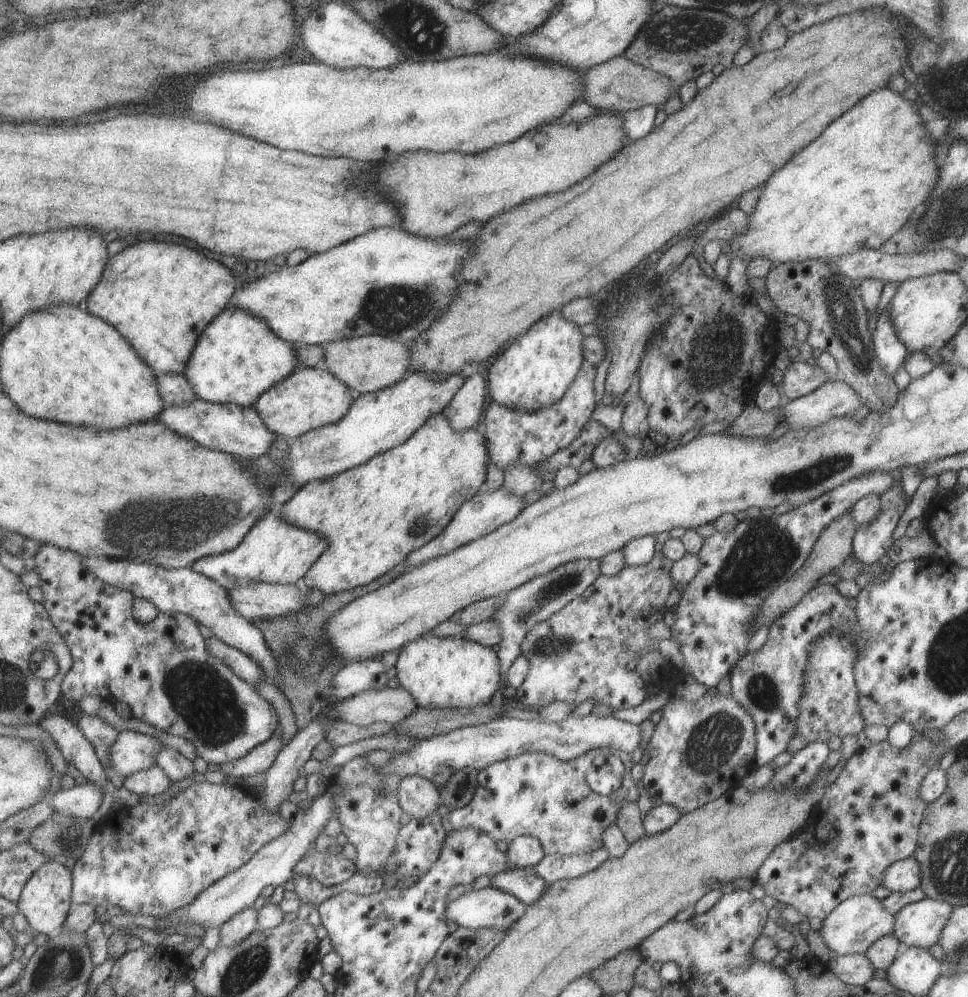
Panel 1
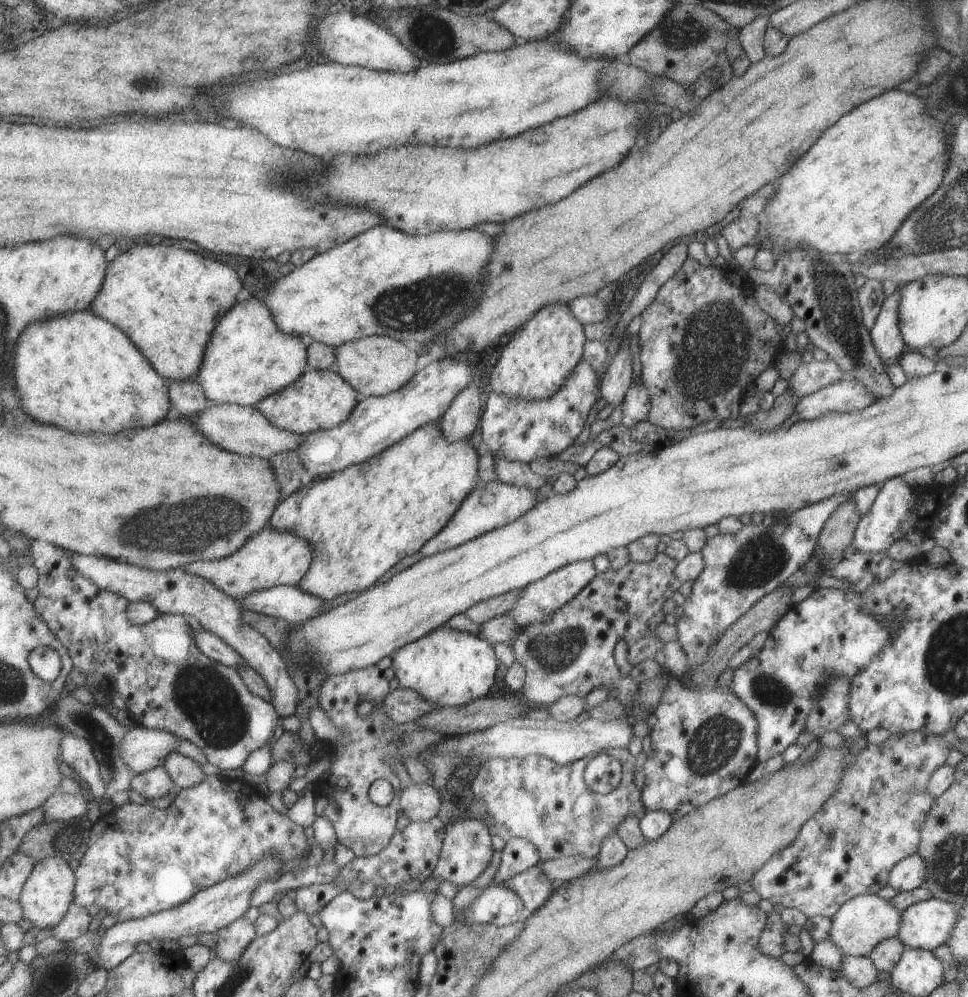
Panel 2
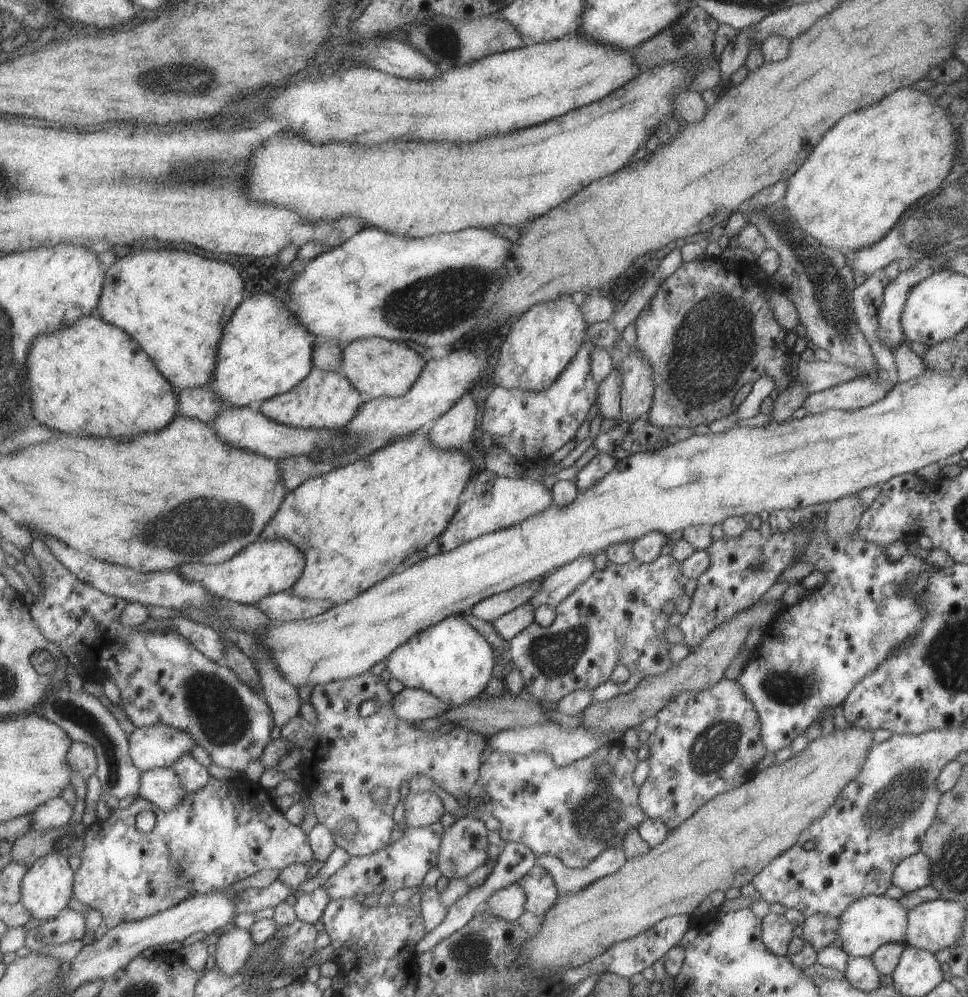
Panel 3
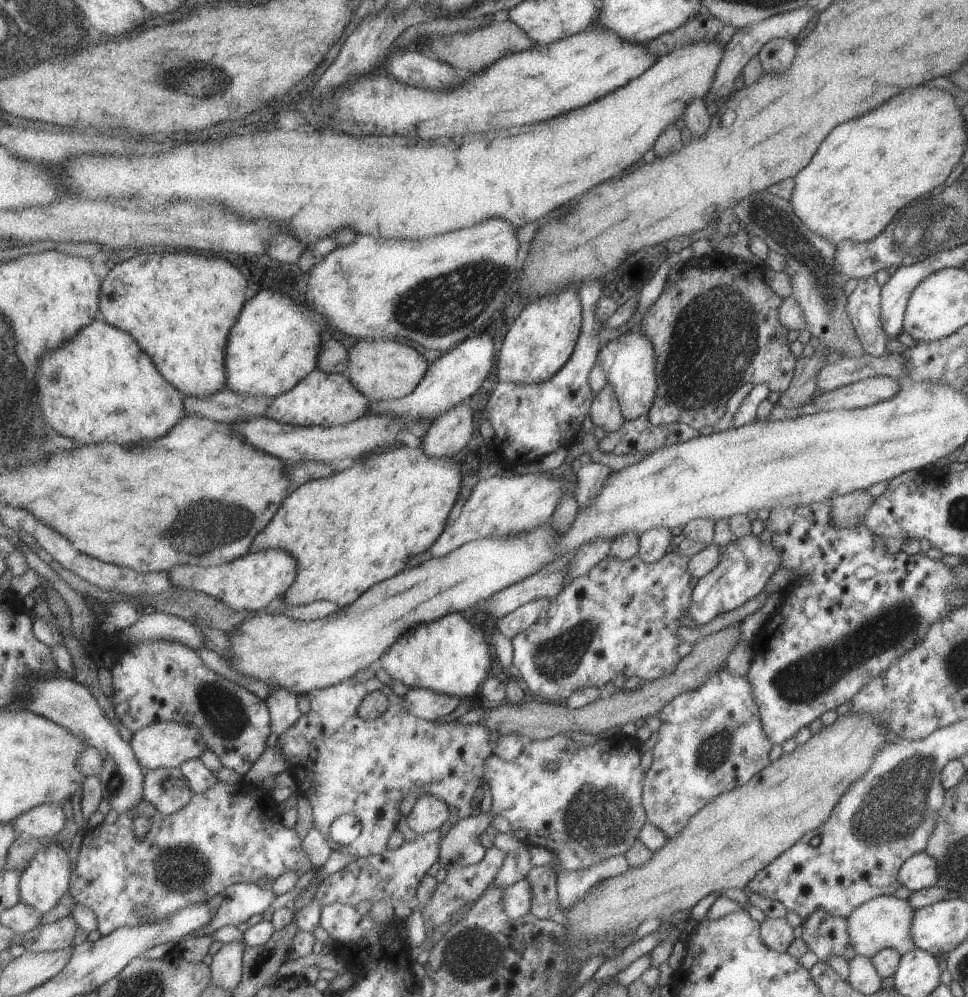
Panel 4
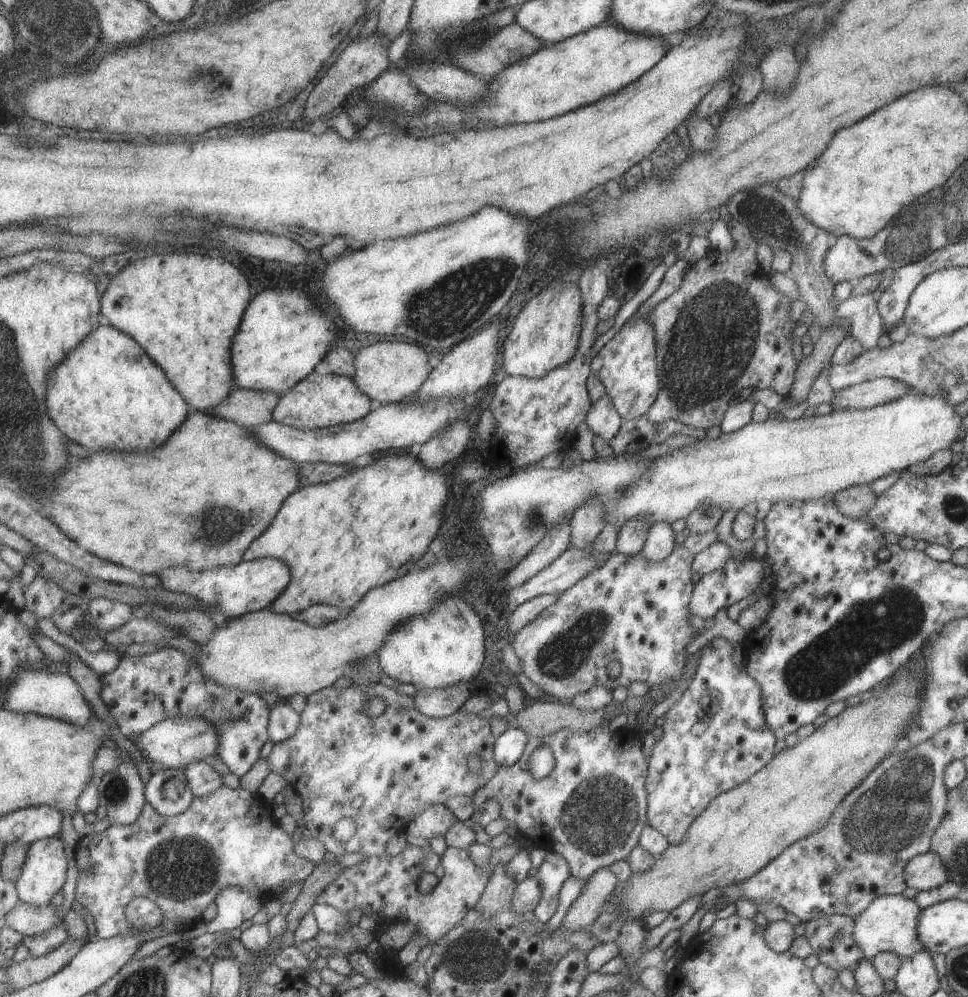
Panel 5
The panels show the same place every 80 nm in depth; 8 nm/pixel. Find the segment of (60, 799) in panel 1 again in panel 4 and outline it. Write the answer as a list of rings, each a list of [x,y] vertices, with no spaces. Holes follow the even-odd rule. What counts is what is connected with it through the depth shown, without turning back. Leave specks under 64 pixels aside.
[[[45,803],[32,808],[10,823],[19,837],[45,839],[57,836],[66,822],[61,803]]]

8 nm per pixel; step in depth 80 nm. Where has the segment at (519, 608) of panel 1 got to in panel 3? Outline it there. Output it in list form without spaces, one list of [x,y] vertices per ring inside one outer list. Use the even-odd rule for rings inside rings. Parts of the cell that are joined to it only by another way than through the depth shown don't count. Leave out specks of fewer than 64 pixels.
[[[597,553],[582,554],[548,573],[542,580],[540,591],[536,594],[536,604],[555,606],[560,600],[563,600],[595,570],[593,558],[596,555]]]

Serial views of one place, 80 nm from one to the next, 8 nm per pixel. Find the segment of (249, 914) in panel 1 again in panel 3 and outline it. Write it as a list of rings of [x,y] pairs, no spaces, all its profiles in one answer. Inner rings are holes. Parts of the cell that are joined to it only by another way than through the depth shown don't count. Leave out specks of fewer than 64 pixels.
[[[234,924],[227,928],[217,944],[215,966],[224,973],[234,975],[245,968],[256,944],[249,929],[241,929]]]

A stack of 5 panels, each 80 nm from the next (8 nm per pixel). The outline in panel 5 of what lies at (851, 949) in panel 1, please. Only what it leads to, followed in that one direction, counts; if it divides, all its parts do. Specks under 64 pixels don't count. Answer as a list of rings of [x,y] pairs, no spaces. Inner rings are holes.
[[[883,895],[873,900],[861,914],[853,918],[852,935],[864,958],[870,961],[878,952],[889,951],[902,959],[925,950],[916,933],[920,910],[915,899],[902,895]]]

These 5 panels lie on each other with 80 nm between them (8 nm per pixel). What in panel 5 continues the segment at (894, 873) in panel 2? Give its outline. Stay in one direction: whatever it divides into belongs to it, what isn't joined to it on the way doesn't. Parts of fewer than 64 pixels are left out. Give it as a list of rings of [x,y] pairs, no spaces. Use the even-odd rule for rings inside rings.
[[[931,850],[909,860],[902,875],[906,886],[916,891],[931,890],[949,881],[940,856]]]

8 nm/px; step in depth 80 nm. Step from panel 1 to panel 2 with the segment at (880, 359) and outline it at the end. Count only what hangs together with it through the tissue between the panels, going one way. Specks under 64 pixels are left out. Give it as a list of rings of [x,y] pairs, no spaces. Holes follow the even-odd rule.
[[[895,284],[897,288],[882,302],[878,315],[869,334],[874,349],[881,360],[897,359],[905,350],[906,344],[899,330],[898,302],[900,288],[903,284]]]

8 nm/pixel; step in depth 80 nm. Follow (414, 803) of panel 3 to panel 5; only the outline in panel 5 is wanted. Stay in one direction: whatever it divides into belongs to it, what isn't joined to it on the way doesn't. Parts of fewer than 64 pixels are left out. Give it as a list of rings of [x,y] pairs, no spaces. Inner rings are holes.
[[[433,805],[418,815],[408,826],[407,833],[433,840],[439,834],[447,834],[457,821],[453,811],[445,805]]]

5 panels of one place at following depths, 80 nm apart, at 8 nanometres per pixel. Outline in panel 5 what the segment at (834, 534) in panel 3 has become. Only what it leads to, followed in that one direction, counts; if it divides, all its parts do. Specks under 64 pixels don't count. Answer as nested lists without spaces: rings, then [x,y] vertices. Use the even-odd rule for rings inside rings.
[[[870,484],[853,485],[852,487],[844,488],[834,494],[834,503],[836,509],[845,516],[858,519],[866,516],[867,511],[873,508],[877,495],[870,489]]]

